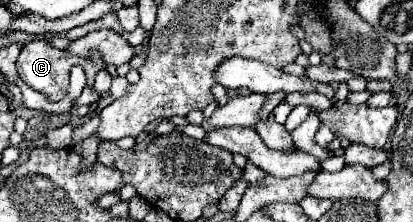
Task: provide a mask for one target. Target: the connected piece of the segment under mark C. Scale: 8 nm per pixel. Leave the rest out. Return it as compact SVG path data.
M32 40L32 42L24 44L22 50L20 50L16 66L18 66L20 78L30 88L42 92L50 102L58 102L58 100L62 100L68 94L68 78L70 78L70 70L74 66L82 66L84 68L88 86L94 84L96 74L104 68L104 64L102 64L102 60L98 60L98 56L90 56L90 60L86 60L86 56L74 56L72 52L60 52L48 40Z

